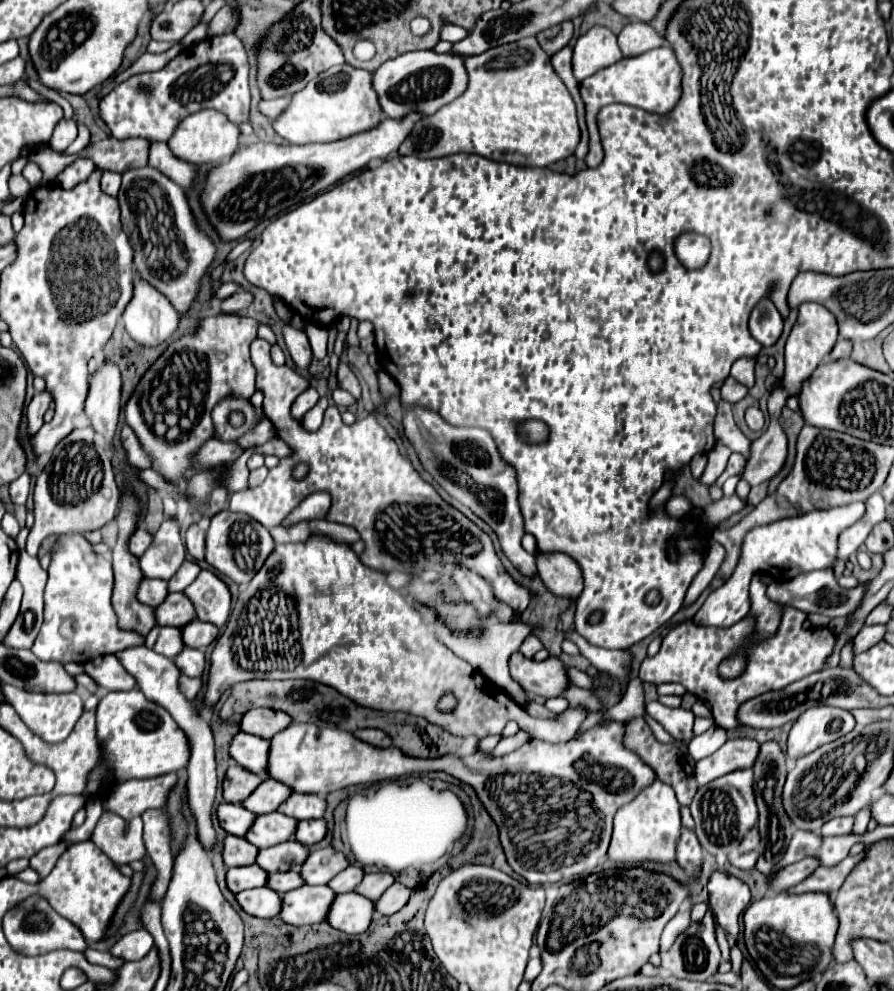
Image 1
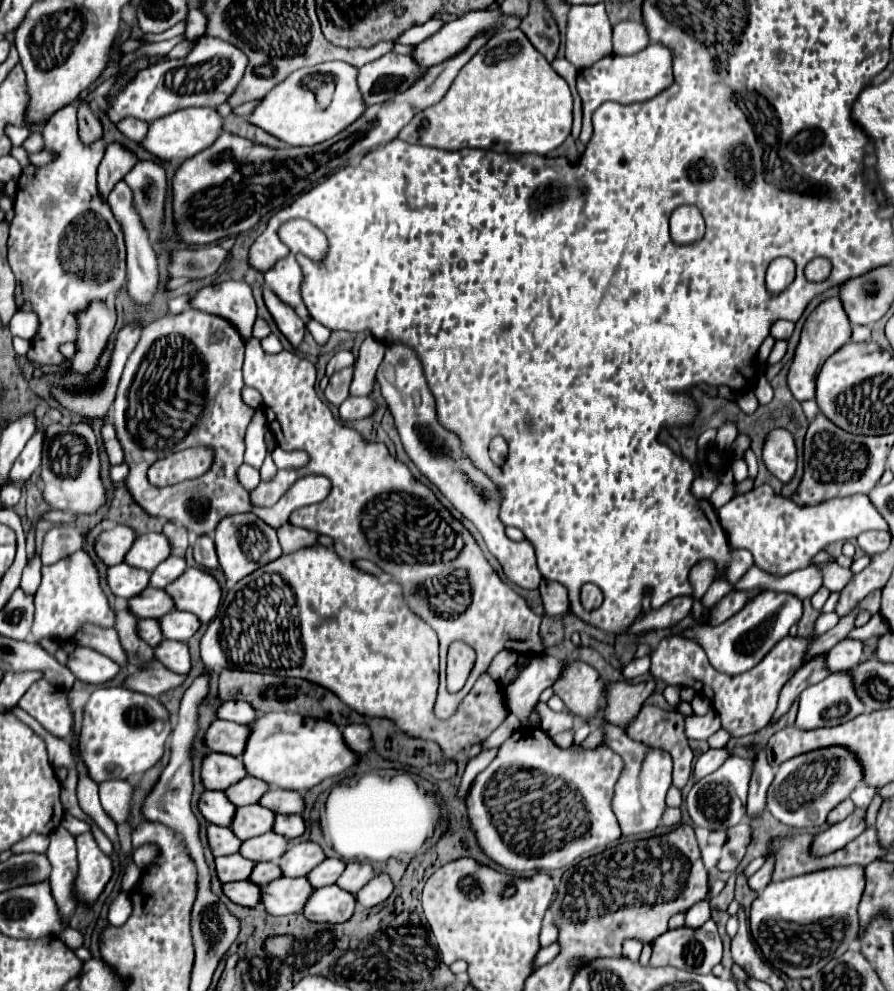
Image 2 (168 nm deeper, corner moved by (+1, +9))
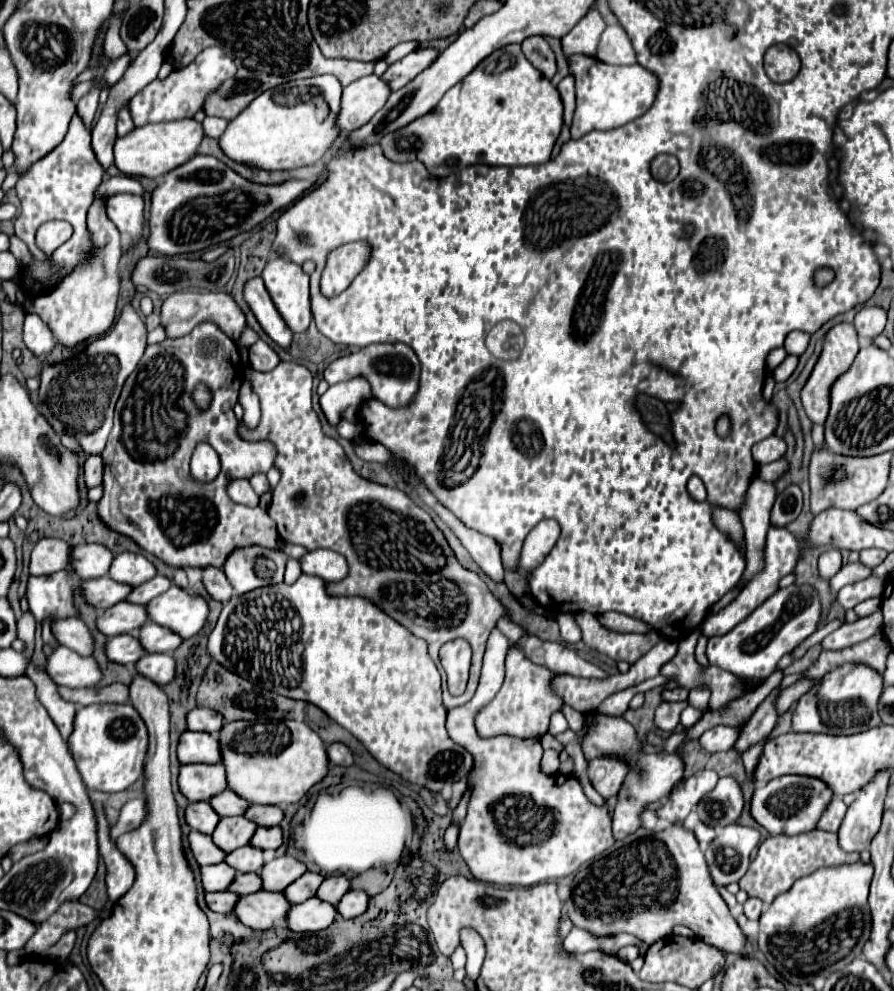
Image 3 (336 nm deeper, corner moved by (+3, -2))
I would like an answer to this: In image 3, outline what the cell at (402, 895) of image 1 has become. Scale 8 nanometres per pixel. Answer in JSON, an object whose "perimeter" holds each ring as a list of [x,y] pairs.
{"perimeter":[[[349,891],[349,895],[345,895],[345,899],[341,899],[341,903],[337,905],[337,911],[345,919],[353,919],[363,915],[367,907],[369,907],[369,895],[365,891]]]}

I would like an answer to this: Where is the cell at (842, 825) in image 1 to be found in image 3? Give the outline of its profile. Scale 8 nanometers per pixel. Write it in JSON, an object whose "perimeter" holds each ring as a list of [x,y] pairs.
{"perimeter":[[[835,797],[833,803],[825,809],[825,815],[819,819],[817,829],[821,829],[821,831],[837,831],[843,817],[845,817],[845,811],[847,811],[847,805],[839,797]]]}

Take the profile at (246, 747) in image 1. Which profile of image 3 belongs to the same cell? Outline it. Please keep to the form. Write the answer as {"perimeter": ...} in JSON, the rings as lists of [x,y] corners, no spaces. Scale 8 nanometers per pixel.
{"perimeter":[[[185,731],[179,739],[177,757],[181,763],[221,763],[221,743],[209,733]]]}

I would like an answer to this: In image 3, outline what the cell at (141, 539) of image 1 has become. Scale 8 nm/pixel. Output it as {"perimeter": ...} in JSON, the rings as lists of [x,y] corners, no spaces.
{"perimeter":[[[99,543],[77,545],[77,547],[73,547],[71,555],[73,555],[75,571],[79,573],[81,579],[97,579],[97,577],[107,575],[109,567],[113,563],[113,557],[115,557],[111,549],[107,549]]]}

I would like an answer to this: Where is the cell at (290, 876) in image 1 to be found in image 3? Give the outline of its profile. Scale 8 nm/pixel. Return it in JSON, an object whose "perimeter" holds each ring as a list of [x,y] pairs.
{"perimeter":[[[237,873],[233,887],[229,887],[229,891],[237,893],[237,895],[249,895],[249,893],[255,893],[261,889],[263,889],[263,881],[261,881],[261,875],[257,875],[257,873]]]}

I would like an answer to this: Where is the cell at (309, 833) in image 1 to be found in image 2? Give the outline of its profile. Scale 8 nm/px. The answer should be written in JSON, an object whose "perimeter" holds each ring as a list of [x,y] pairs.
{"perimeter":[[[279,814],[275,816],[275,830],[273,832],[285,836],[287,840],[301,836],[303,830],[305,830],[305,824],[303,824],[301,816],[297,816],[297,814],[295,816],[279,816]]]}

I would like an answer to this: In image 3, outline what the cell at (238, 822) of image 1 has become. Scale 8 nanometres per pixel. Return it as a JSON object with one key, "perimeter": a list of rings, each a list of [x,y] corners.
{"perimeter":[[[199,801],[199,803],[189,803],[185,811],[185,821],[189,823],[191,829],[211,835],[219,823],[219,815],[213,811],[209,803]]]}

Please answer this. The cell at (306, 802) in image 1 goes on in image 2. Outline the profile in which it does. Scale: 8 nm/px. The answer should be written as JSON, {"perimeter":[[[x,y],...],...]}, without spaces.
{"perimeter":[[[271,788],[265,792],[259,804],[269,808],[275,814],[301,814],[303,812],[303,796],[293,790]]]}

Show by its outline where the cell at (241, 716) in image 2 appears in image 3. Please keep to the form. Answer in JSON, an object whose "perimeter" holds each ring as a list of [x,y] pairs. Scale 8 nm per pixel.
{"perimeter":[[[195,707],[187,715],[187,727],[189,727],[189,731],[205,731],[205,733],[211,733],[211,735],[219,735],[219,731],[223,729],[223,725],[225,725],[223,715],[217,713],[217,711],[213,711],[213,709]]]}

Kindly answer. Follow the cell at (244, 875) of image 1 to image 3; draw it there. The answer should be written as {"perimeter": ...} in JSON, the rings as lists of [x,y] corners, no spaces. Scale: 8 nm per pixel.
{"perimeter":[[[217,863],[217,865],[209,865],[209,867],[201,869],[205,891],[227,891],[229,885],[233,883],[235,875],[237,875],[237,871],[233,867],[229,867],[227,863]]]}

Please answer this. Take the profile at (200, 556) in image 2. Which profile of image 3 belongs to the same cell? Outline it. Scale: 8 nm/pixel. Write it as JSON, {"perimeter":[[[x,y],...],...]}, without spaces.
{"perimeter":[[[207,565],[201,569],[201,575],[203,575],[203,585],[207,593],[225,605],[233,595],[233,587],[225,579],[225,573],[213,565]]]}

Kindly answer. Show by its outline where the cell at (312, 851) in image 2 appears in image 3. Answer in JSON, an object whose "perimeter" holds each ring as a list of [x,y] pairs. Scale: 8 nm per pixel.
{"perimeter":[[[283,855],[273,859],[271,863],[265,863],[261,879],[263,879],[263,889],[265,891],[285,891],[289,883],[297,881],[303,873],[307,871],[305,863],[291,855]]]}

